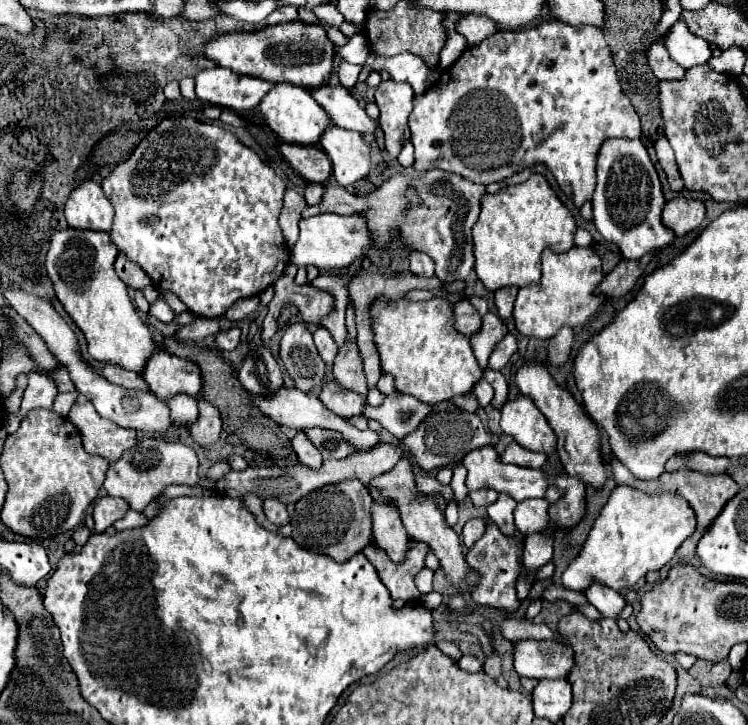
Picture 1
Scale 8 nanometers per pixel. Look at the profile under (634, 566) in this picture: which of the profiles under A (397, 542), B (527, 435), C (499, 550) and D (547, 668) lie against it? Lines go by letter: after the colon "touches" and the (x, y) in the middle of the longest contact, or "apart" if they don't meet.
A: apart
B: apart
C: apart
D: apart

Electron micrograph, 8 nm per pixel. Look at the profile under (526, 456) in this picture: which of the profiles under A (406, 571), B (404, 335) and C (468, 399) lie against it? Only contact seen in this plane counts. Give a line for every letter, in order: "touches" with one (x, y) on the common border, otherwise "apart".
A: apart
B: apart
C: apart

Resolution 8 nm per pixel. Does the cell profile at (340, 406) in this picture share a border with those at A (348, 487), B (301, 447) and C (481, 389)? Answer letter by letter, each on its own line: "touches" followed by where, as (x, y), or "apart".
A: apart
B: apart
C: apart

